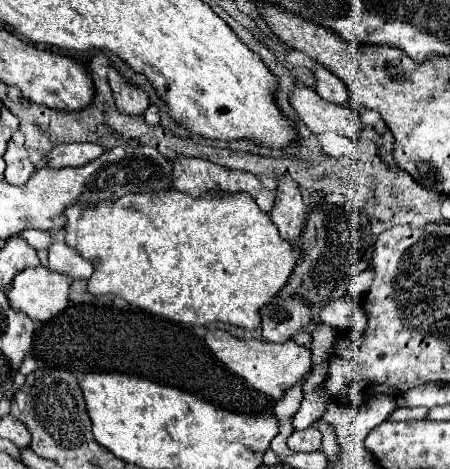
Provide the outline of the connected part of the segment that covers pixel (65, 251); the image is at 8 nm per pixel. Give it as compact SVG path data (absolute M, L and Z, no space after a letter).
M64 242L50 244L48 268L68 278L84 278L84 280L88 280L94 272L94 264L90 264L88 260L82 260L82 256L78 256L78 252L74 252L72 248L66 248Z

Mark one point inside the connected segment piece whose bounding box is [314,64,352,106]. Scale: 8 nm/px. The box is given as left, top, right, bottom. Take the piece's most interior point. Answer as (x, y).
(330, 87)

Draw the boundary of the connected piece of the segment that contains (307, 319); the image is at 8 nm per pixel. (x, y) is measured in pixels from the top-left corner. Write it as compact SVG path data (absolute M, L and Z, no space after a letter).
M274 296L268 304L260 308L260 318L262 338L268 342L286 342L294 332L312 324L312 314L298 296Z

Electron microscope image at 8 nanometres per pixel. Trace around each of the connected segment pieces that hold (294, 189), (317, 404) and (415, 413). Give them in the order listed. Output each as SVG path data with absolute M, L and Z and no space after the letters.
M288 176L278 178L278 190L276 190L276 202L272 222L278 226L278 232L284 240L296 242L302 234L302 228L306 224L306 212L308 208L302 202L302 192L294 180Z
M314 390L314 392L306 394L304 400L302 400L302 404L300 404L300 410L298 410L298 412L294 414L294 418L292 418L294 428L296 428L296 430L304 430L304 428L308 428L310 424L314 424L314 422L322 416L322 412L326 410L326 406L328 406L330 402L332 402L332 400L330 400L330 396L326 396L326 392Z
M396 408L388 420L392 422L400 422L400 420L418 420L424 418L428 414L428 408Z

